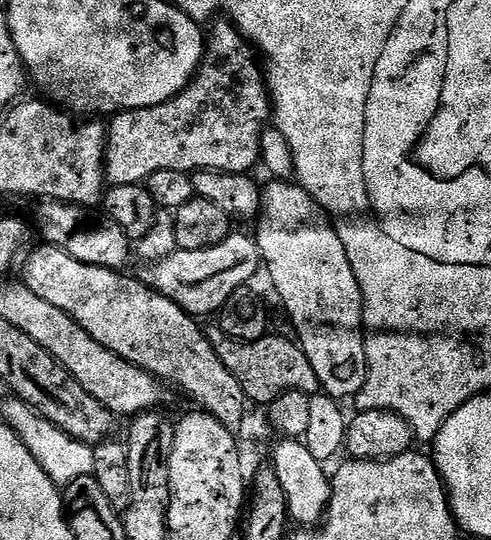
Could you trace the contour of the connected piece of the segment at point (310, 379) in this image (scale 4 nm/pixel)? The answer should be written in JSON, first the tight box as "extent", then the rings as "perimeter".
{"extent":[207,327,321,407],"perimeter":[[[219,327],[209,328],[207,334],[208,341],[214,347],[218,359],[222,359],[230,375],[238,379],[245,398],[249,402],[257,401],[261,407],[267,407],[274,399],[278,399],[278,395],[286,391],[297,389],[309,395],[321,392],[318,375],[314,375],[314,367],[310,359],[295,340],[267,335],[257,341],[237,341]]]}

